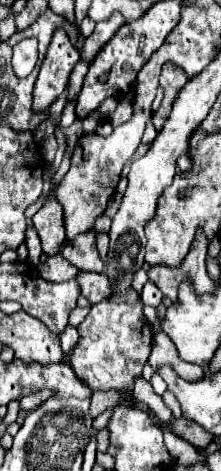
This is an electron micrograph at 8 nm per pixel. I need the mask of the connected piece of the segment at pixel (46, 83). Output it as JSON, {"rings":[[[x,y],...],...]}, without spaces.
{"rings":[[[55,31],[47,57],[33,89],[33,111],[45,113],[67,87],[73,67],[79,63],[79,51],[71,45],[65,31]]]}

